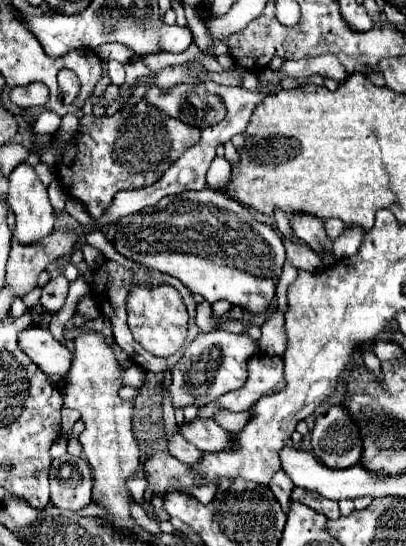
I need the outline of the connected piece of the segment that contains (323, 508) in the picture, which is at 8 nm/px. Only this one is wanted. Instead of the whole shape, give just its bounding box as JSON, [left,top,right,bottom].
[292,487,340,519]

